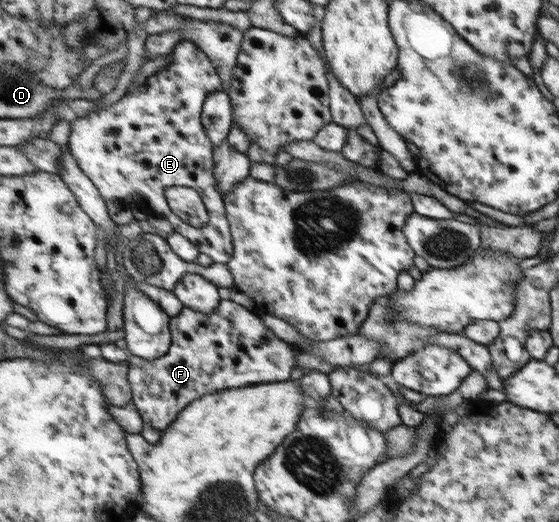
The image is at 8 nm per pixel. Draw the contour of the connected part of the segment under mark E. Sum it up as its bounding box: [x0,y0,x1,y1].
[68,40,234,264]

